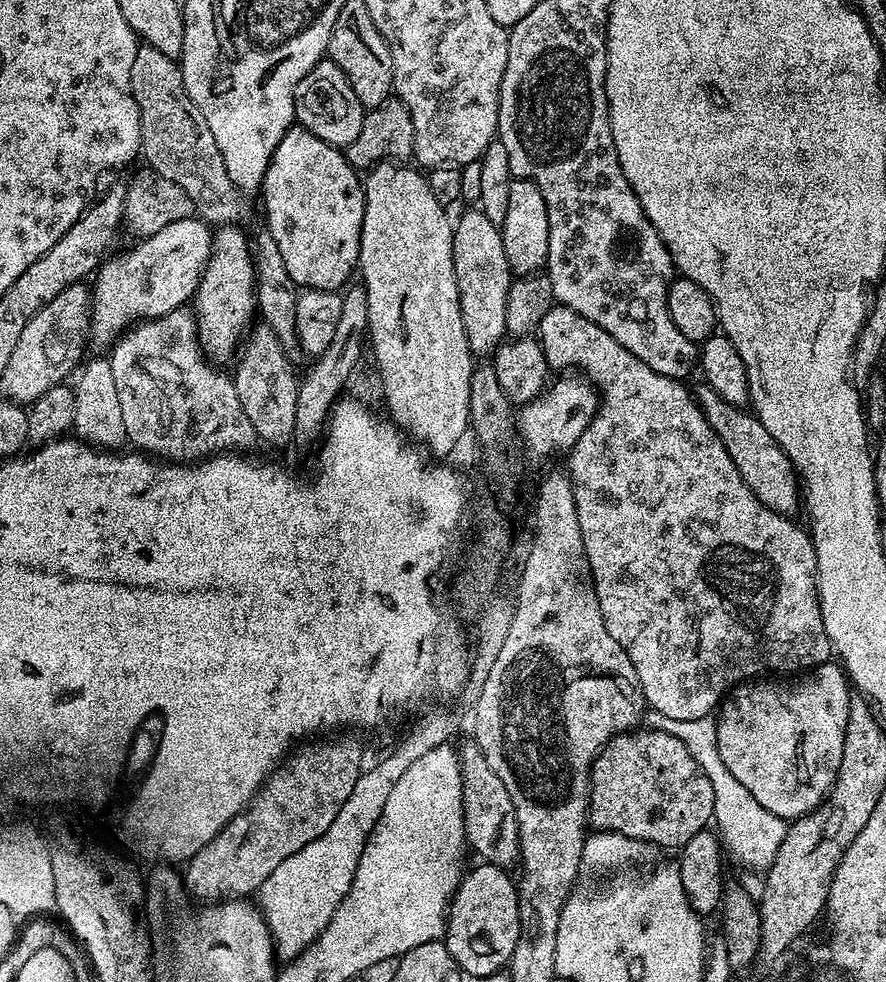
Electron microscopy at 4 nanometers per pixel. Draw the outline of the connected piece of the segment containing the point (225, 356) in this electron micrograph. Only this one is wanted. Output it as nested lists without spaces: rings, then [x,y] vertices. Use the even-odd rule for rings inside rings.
[[[217,235],[212,241],[208,264],[196,287],[196,336],[204,349],[205,357],[220,366],[224,366],[228,359],[231,361],[237,355],[238,345],[253,327],[252,315],[255,317],[258,312],[254,252],[249,244],[249,237],[247,240],[244,236]]]

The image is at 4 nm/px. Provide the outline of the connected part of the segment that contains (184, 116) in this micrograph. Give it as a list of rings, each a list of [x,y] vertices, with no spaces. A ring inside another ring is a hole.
[[[137,47],[134,70],[130,70],[130,86],[140,111],[140,143],[142,156],[148,159],[145,160],[147,167],[182,186],[182,190],[190,194],[193,205],[197,209],[204,208],[202,216],[205,221],[234,219],[245,197],[234,186],[230,174],[226,174],[226,162],[222,162],[218,142],[214,142],[206,118],[202,118],[190,94],[186,94],[179,63],[162,54],[162,50]]]

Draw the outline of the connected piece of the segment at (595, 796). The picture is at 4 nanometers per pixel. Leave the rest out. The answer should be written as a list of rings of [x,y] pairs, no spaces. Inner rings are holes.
[[[658,726],[643,728],[644,727],[641,727],[639,730],[624,732],[620,736],[615,736],[615,738],[600,751],[598,758],[593,762],[590,824],[593,829],[601,832],[617,832],[618,834],[629,836],[635,840],[643,840],[649,845],[657,844],[660,848],[673,848],[673,850],[679,850],[683,848],[686,842],[690,842],[690,838],[694,838],[694,834],[705,831],[705,829],[713,823],[712,811],[714,810],[714,789],[710,787],[710,778],[706,778],[706,774],[700,772],[698,762],[694,762],[690,750],[686,750],[686,746],[681,740],[674,738],[674,734],[666,734]]]

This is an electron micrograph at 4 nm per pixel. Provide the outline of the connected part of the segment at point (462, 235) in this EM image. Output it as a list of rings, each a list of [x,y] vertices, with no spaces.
[[[479,210],[464,212],[460,217],[455,217],[452,230],[452,257],[466,342],[473,357],[491,357],[506,339],[506,298],[514,279],[512,270],[506,262],[506,250],[502,246],[500,228]]]

